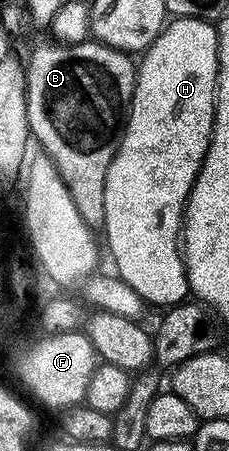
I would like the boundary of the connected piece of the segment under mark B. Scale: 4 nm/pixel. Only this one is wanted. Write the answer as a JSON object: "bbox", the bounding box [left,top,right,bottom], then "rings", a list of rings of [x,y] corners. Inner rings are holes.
{"bbox":[25,39,137,231],"rings":[[[94,39],[76,45],[50,44],[37,46],[25,57],[27,122],[31,137],[51,157],[81,219],[95,231],[105,219],[105,175],[123,138],[137,65],[132,54]]]}

